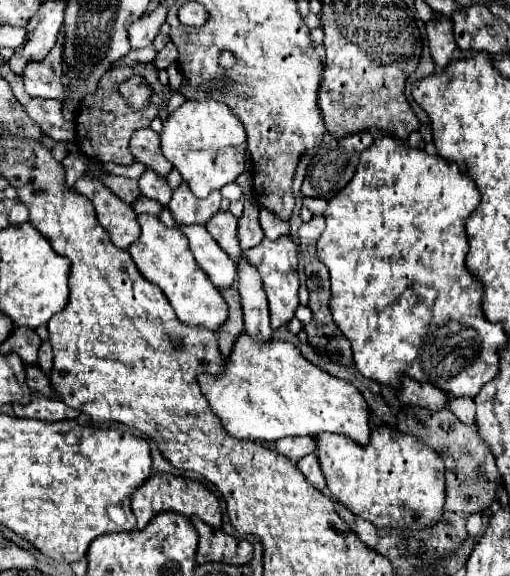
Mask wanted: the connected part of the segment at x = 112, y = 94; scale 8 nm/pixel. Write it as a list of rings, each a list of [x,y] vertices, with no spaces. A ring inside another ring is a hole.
[[[140,64],[140,66],[122,66],[122,68],[112,68],[100,78],[96,92],[92,92],[88,98],[82,100],[82,106],[78,110],[76,118],[76,132],[78,132],[78,144],[80,150],[96,158],[100,162],[118,162],[118,164],[132,164],[134,156],[128,152],[128,142],[134,130],[146,128],[154,116],[158,116],[158,106],[170,98],[168,86],[162,86],[158,82],[158,74],[152,64]],[[130,76],[144,76],[146,84],[152,88],[152,98],[144,110],[130,110],[128,102],[120,94],[120,84],[126,82]]]

